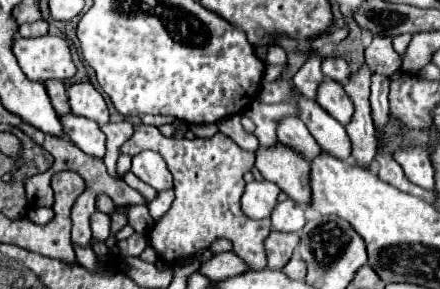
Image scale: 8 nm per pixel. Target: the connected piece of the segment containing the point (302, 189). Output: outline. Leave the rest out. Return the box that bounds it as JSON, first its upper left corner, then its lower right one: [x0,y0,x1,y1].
[255,142,309,204]

